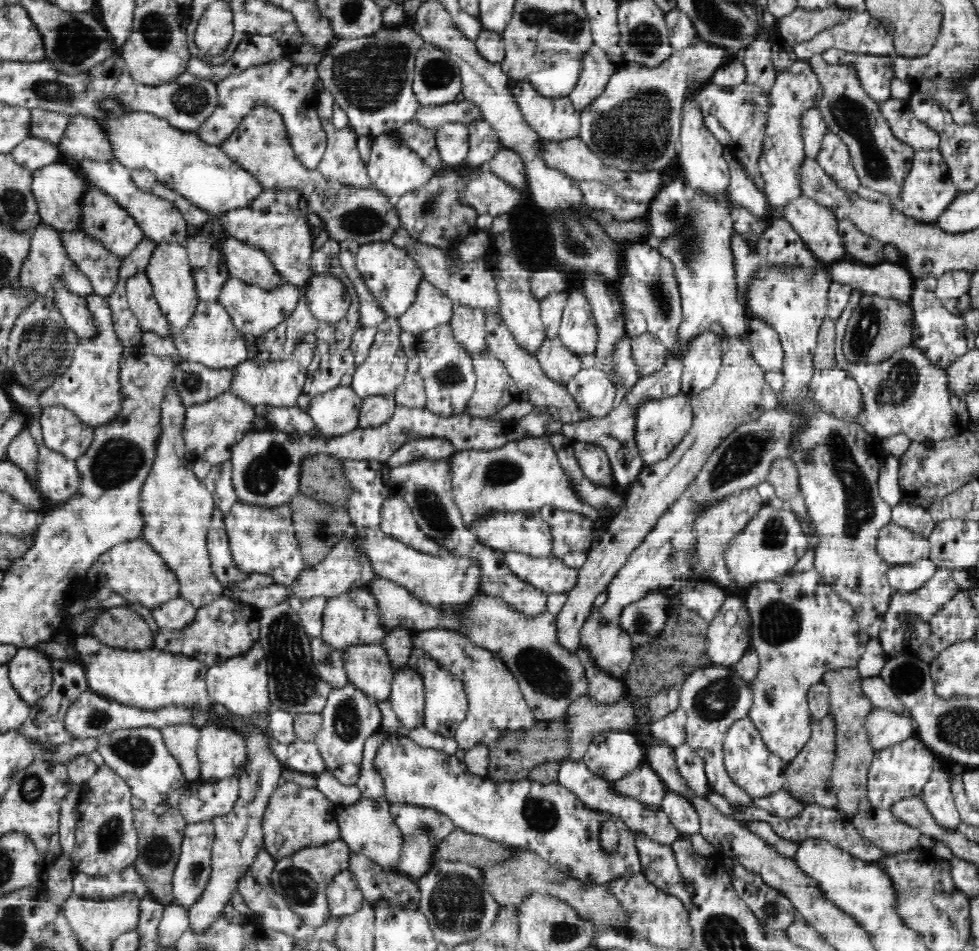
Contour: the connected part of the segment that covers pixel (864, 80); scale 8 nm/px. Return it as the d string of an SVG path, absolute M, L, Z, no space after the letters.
M838 49L826 50L821 55L832 65L852 66L868 97L877 104L892 99L890 80L895 77L891 67L892 56L852 53Z

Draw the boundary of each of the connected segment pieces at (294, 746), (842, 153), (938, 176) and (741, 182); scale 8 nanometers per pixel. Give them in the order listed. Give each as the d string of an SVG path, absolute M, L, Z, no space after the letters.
M270 730L267 734L272 753L285 769L314 776L327 770L324 757L320 755L318 745L314 741L294 740L292 743L280 744L271 736Z
M832 131L824 133L816 159L820 167L830 175L832 181L842 189L856 192L860 188L860 179L848 146L836 133Z
M915 150L910 172L904 179L899 197L892 199L891 204L897 211L916 221L935 224L937 218L960 193L948 174L948 165L939 150Z
M723 147L723 155L730 169L730 188L732 201L736 206L747 208L754 216L766 219L770 216L770 204L766 195L754 185L744 167L733 156L732 151Z

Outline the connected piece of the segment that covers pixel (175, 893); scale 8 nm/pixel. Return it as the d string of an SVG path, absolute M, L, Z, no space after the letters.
M211 820L196 822L196 824L185 824L181 854L173 872L171 898L168 906L182 907L182 909L189 911L196 906L196 902L199 902L199 898L207 886L208 878L211 878L211 860L214 844L215 826Z

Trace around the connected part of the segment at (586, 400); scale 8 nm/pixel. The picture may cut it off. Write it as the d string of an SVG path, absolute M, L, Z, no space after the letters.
M598 366L584 367L565 387L582 410L592 417L604 418L616 406L616 385Z

